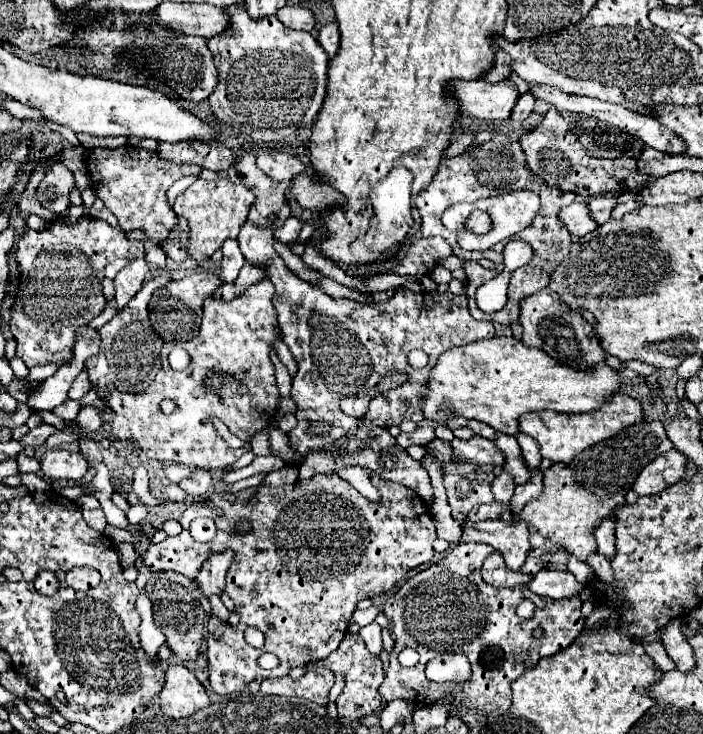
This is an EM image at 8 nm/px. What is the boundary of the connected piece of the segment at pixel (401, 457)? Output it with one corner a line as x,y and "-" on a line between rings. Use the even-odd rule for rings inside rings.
364,420
364,424
358,424
358,426
350,428
336,444
332,444
328,448
328,452
312,452
312,454
308,454
306,460
300,464
298,480
312,478
318,472
334,472
334,470
340,470
340,468
346,468
346,466
368,468
370,472
380,474
386,480
398,482
398,484
414,490
422,500
434,502
434,492
432,492
434,488
432,488
432,482
430,482
430,476
428,476
426,468
420,462
412,460
406,454
406,450
402,446
398,446
396,438
386,428
376,426
376,424
368,422
368,420

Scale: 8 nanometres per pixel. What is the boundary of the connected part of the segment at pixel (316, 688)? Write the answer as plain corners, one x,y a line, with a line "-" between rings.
314,668
298,680
290,680
288,676
262,680
260,692
274,694
274,696
298,696
324,706
328,698
328,690
332,686
334,686
334,674
330,674
330,670
326,668

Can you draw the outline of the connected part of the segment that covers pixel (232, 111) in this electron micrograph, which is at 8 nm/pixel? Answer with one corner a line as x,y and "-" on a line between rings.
246,4
224,8
230,26
208,40
218,70
218,86
208,102
214,116
254,142
284,142
318,114
326,84
328,56
310,32
290,30
276,16
250,18

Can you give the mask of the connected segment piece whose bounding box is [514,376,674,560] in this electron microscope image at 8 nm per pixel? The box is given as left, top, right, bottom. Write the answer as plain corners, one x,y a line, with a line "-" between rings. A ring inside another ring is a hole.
656,376
652,378
622,378
622,392
638,398
644,406
646,418
638,426
630,426
622,430
616,438
608,442
600,442
582,454
578,454
570,464
552,464
544,470
544,492
538,500
530,502
520,514
514,516
514,524
526,522
528,526
536,528
536,532
554,542
554,546
564,548
572,556
586,560
586,554
596,550
596,540
592,530
598,522
612,514
616,504
624,502
626,492
632,488
634,478
640,474
642,466
652,462
656,456
674,448
672,440
666,434
662,422
662,408
664,408
664,392
658,390
654,396
654,404
650,400
648,382
658,382

